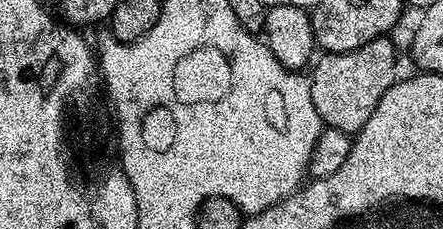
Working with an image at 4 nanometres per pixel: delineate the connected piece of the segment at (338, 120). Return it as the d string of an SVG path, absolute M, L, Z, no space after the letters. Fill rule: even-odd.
M387 37L374 39L345 53L328 51L314 60L315 72L309 75L312 101L327 127L357 133L373 117L381 97L397 82L395 47L389 40Z

